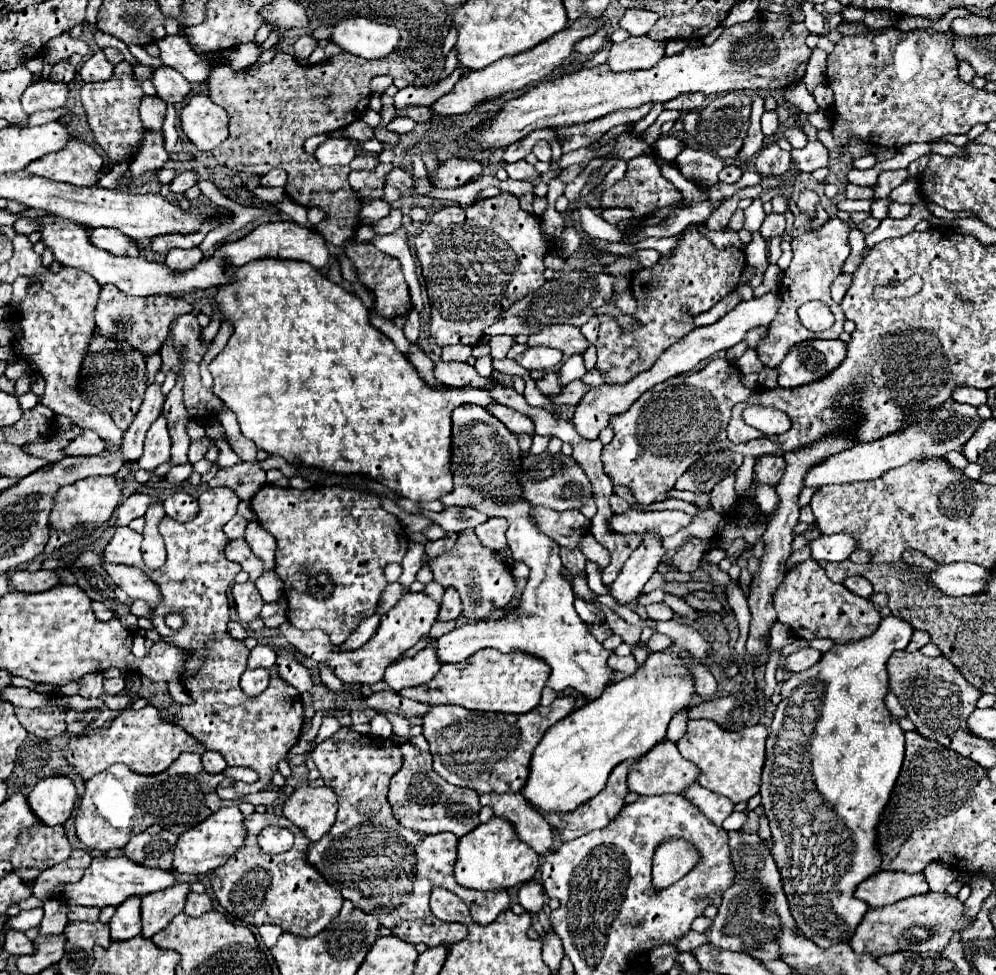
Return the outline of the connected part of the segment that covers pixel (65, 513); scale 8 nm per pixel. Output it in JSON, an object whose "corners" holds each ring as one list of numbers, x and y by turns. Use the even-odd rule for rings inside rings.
{"corners":[[99,476,99,478,83,478,75,484,63,486,55,496,55,504,51,510,51,526,59,530,71,530,75,524,99,526,111,518,115,506,121,500,121,488,115,476]]}

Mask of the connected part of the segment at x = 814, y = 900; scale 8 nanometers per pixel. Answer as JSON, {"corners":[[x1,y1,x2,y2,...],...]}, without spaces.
{"corners":[[889,616,889,618,881,620,879,628,871,636,865,636,861,640,847,642,847,644,835,644,827,654,823,654,823,660,819,660,819,664,815,664,815,668,809,668,807,672,801,672,801,674,791,674,791,678,787,678,783,682,783,688,781,688,783,700,777,704,775,718,771,722,771,732,767,738,767,760,765,760,763,774,761,774,761,798,763,798,761,806,765,810,765,816,771,820,771,834,773,834,771,836,771,840,773,840,771,854,773,854,773,860,777,862,779,872,781,872,783,890,789,900,791,914,797,922,797,928,821,948,827,948,835,942,849,942,849,938,855,934,859,922,863,920,865,912,869,910,869,906,863,900,853,898,855,888,857,888,857,884,861,884,863,880,867,880,869,876,873,876,881,870,881,852,877,846,877,826,881,822,885,806,891,800,891,792,893,792,893,786,897,782,897,776,899,776,899,770,903,764,903,744,905,744,901,726,887,712,885,702,883,702,883,696,887,694,885,662,889,660,889,656,895,650,903,650,905,644,909,644,911,632,913,632,911,624,907,624,901,618]]}

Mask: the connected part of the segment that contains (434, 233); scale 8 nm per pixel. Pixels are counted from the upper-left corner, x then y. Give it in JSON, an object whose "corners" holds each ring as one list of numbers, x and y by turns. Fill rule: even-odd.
{"corners":[[507,192,493,198,481,198,467,208,453,204,435,212,425,230,415,238,415,254,421,262,427,294,431,300,429,332,433,340,439,346,477,346,483,338,483,330,497,322,511,304,543,286,543,258,549,252,549,246,551,240,545,236,541,220,521,210,519,200]]}

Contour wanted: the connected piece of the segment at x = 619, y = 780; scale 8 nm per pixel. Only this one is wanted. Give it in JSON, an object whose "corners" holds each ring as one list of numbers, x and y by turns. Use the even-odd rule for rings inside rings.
{"corners":[[627,760,627,762,621,762,619,766,615,766,611,776,609,776,609,780,607,780,607,786,597,796,593,796,591,800,587,800,581,806,577,806,573,812,567,812,567,814,559,814,559,812,543,814,545,820,557,830,557,834,559,834,559,838,563,842,573,840,573,838,577,838,581,834,587,834,591,830,603,828,619,814,619,810,625,806,625,796,629,792,629,788,627,788,627,774,629,774,629,768,633,768,635,764,637,764,637,760]]}

